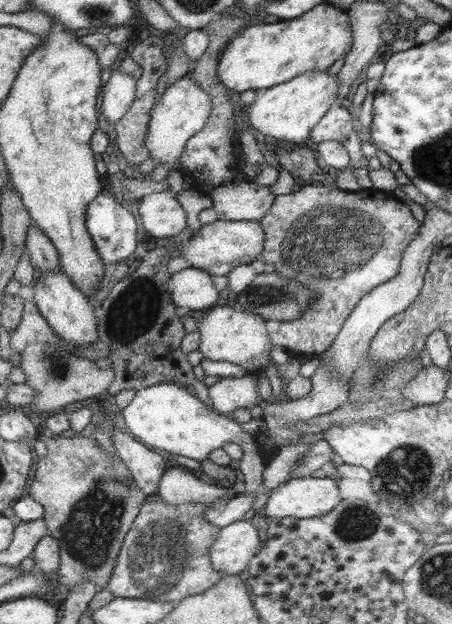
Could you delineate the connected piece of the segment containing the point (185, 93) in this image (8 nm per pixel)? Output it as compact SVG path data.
M190 76L179 79L161 98L158 98L150 119L150 129L147 134L146 145L150 149L150 157L157 166L167 165L169 169L175 167L177 159L182 157L187 142L199 133L210 119L214 109L214 97L205 89L199 88Z

